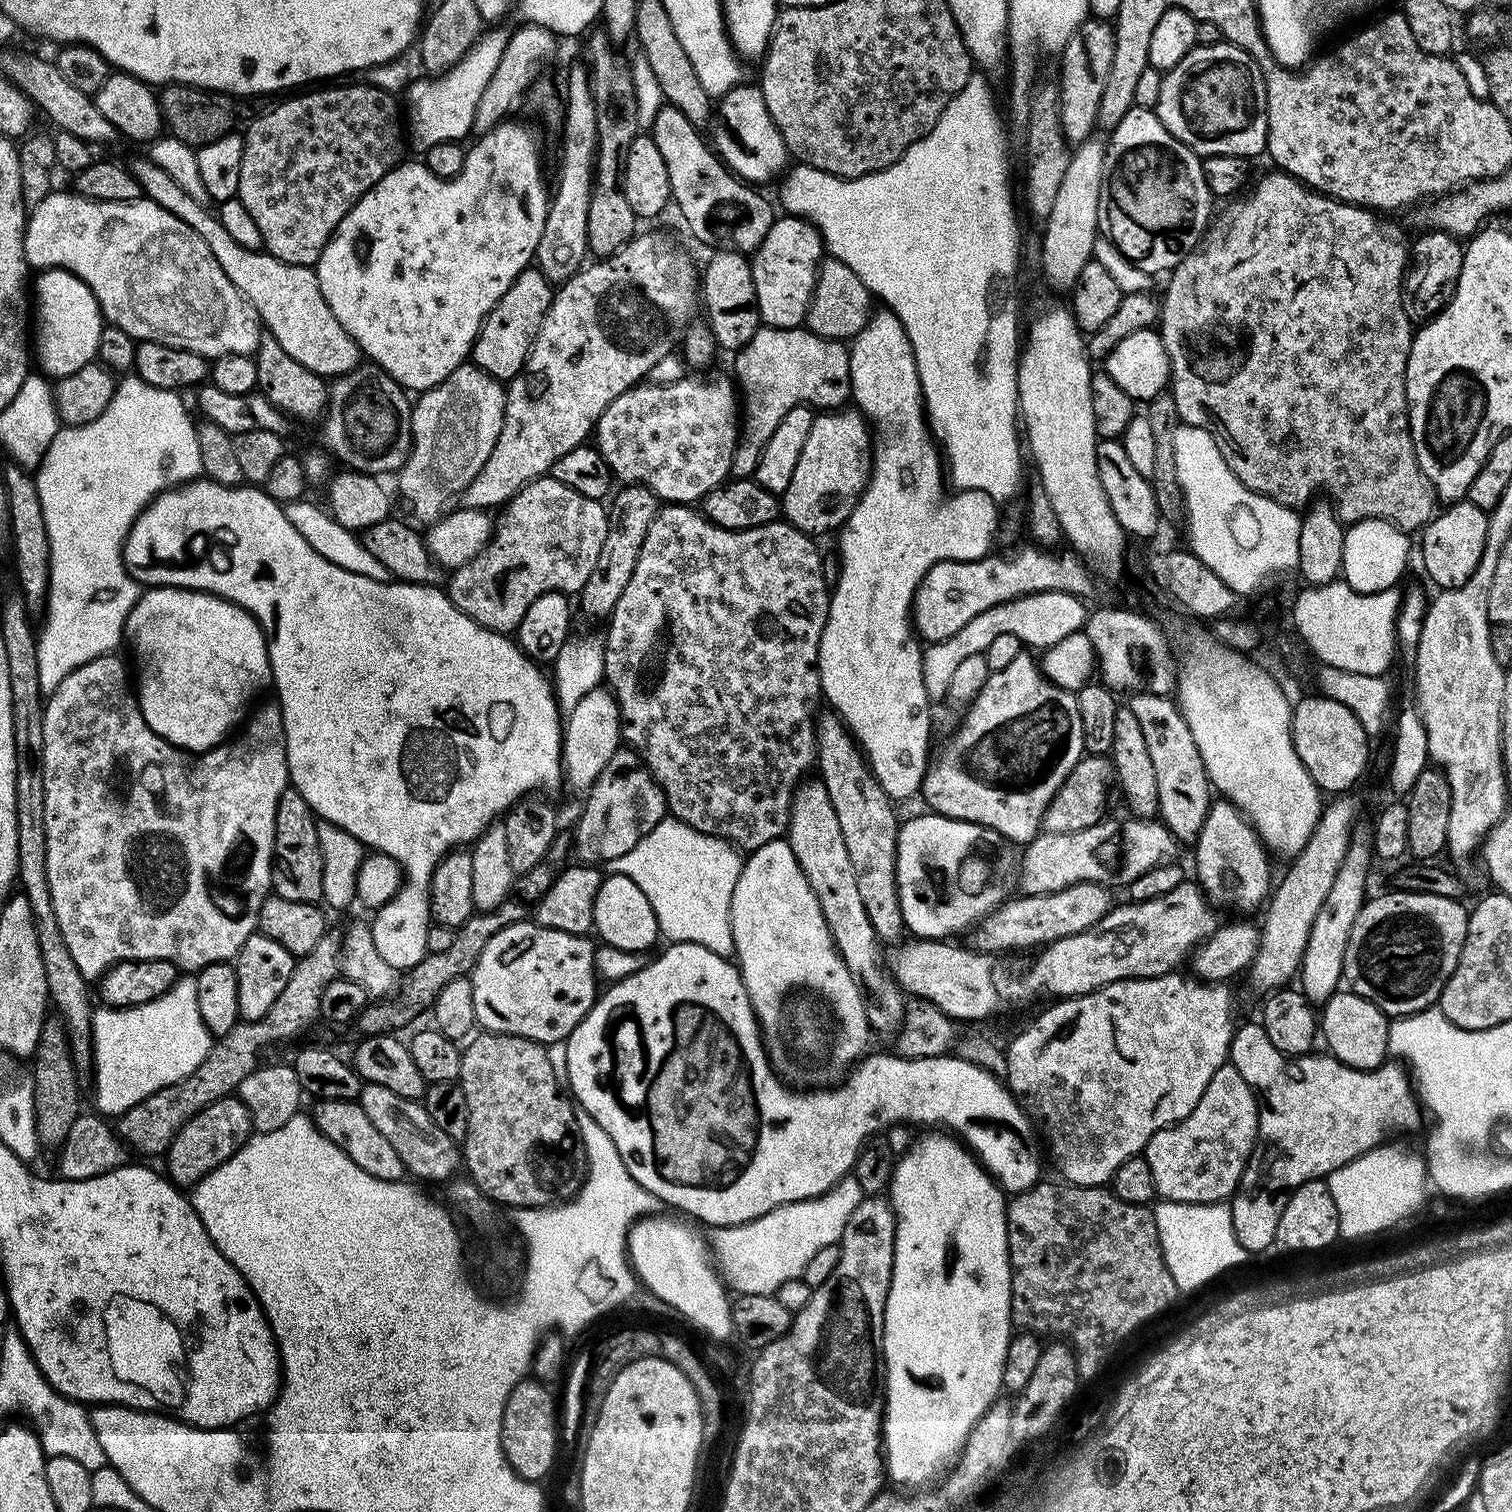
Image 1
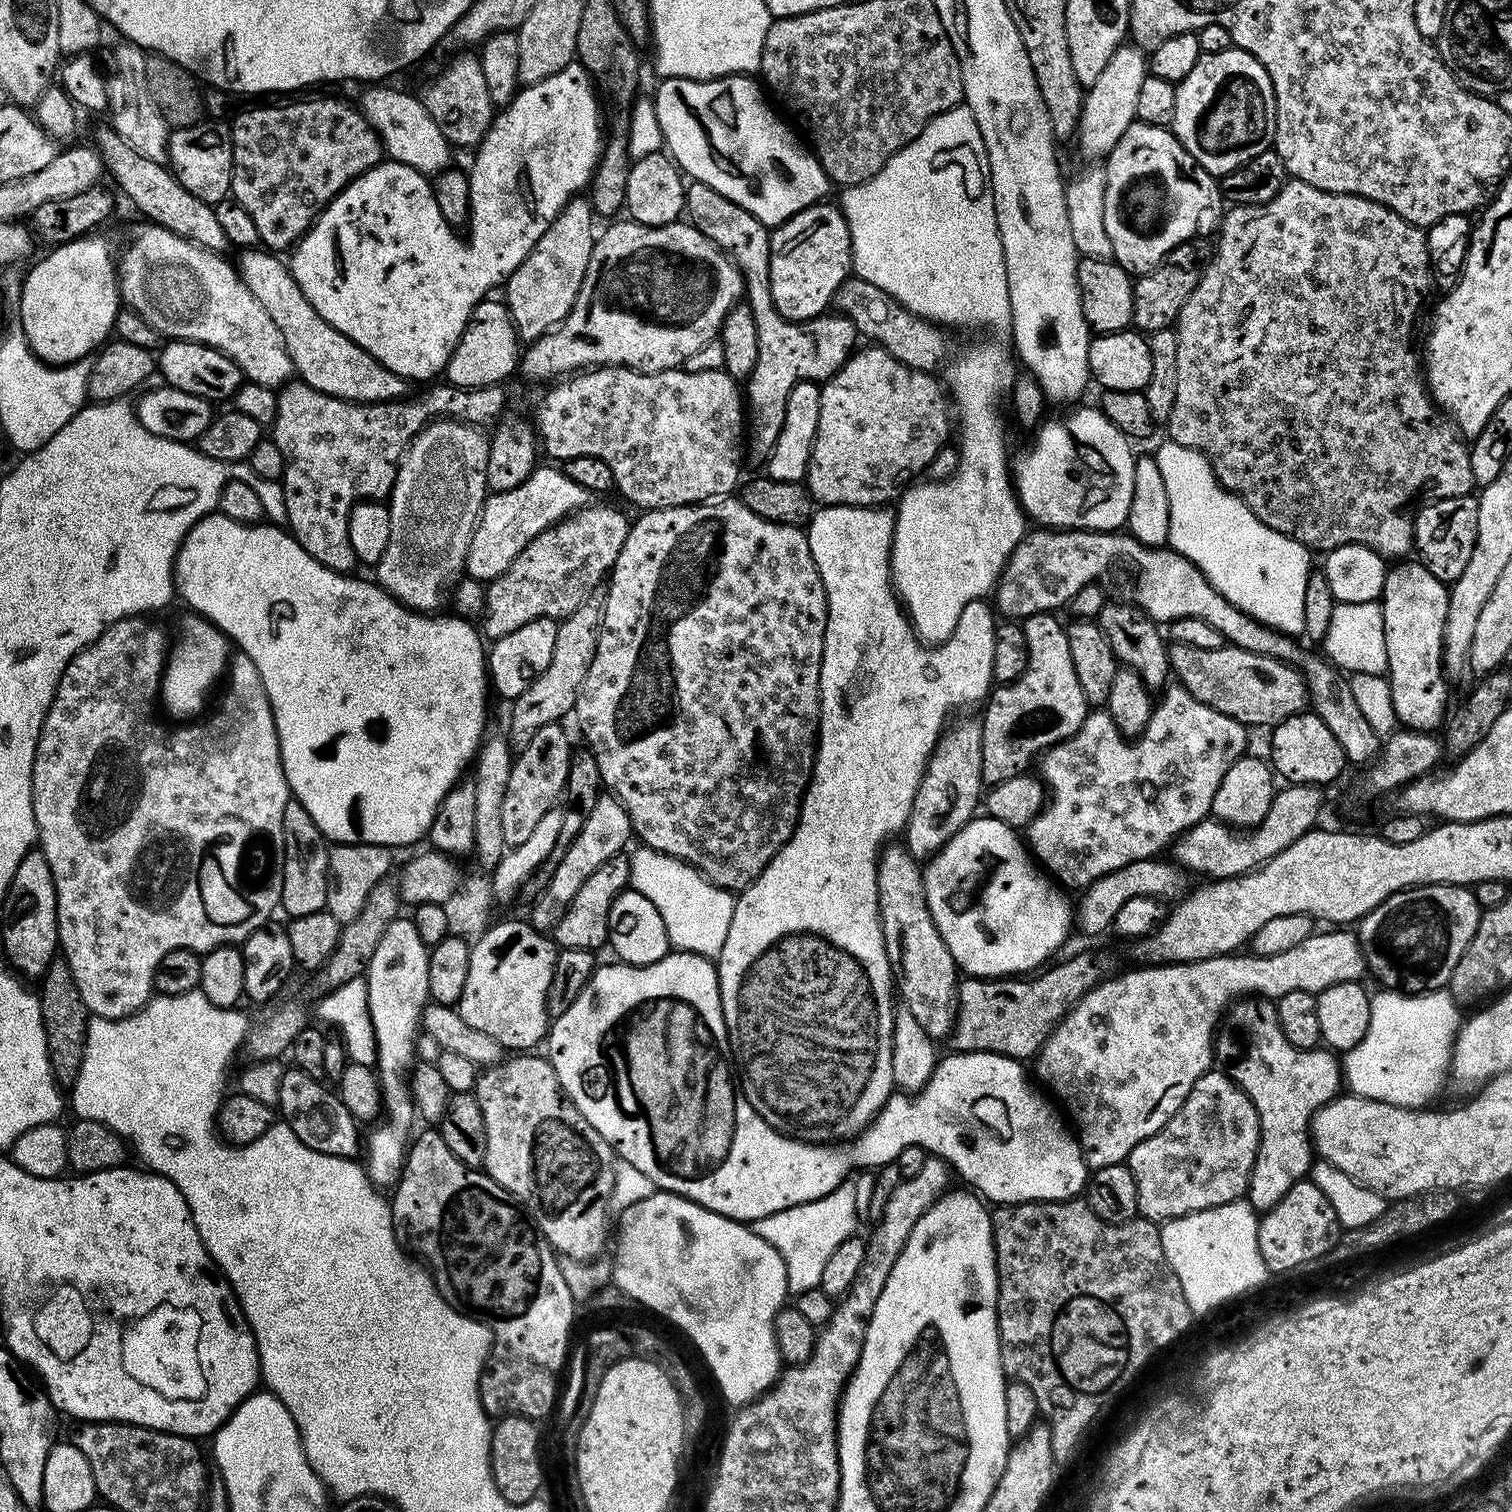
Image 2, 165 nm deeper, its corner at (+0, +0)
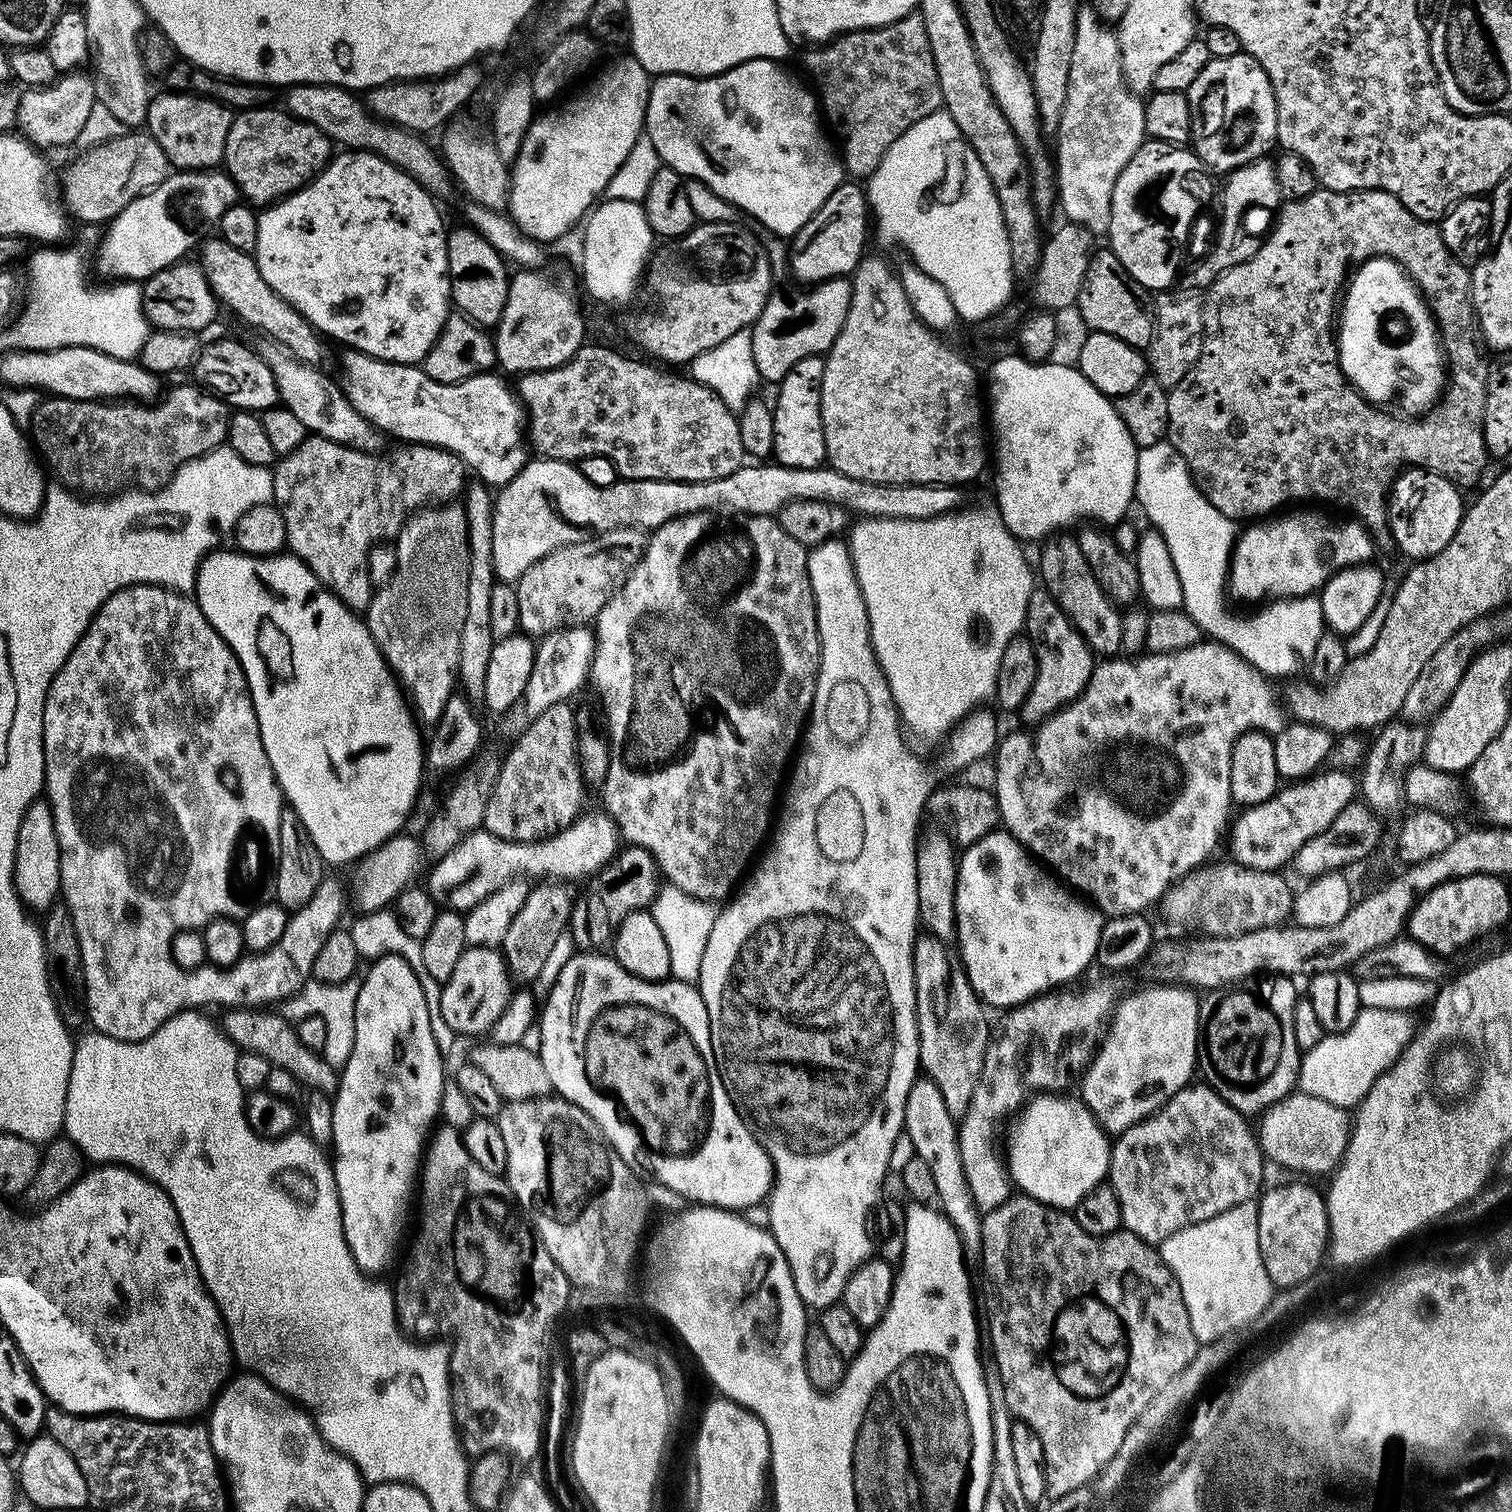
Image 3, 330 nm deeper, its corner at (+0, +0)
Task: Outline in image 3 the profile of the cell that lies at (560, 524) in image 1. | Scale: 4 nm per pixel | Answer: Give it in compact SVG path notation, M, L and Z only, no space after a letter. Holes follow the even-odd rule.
M615 528L586 542L562 546L534 562L534 566L530 566L530 570L526 570L526 574L522 574L522 578L514 585L518 594L519 631L533 638L543 638L557 628L580 626L585 622L595 621L602 606L606 606L612 593L624 577L632 573L632 567L642 558L645 543L645 533L639 528Z

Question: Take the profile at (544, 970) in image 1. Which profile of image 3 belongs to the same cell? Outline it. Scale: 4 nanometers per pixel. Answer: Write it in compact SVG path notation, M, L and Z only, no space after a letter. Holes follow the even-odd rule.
M465 947L462 958L454 965L454 974L443 981L441 990L442 1017L450 1029L464 1036L476 1036L479 1032L491 1033L494 1022L506 1010L514 991L509 979L504 957L496 948Z

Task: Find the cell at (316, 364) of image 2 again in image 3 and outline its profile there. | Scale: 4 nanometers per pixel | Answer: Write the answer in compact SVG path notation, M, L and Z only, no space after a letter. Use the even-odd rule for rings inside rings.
M345 351L340 360L338 383L344 397L366 418L373 429L397 436L397 441L410 444L435 444L464 459L465 465L477 472L479 479L489 486L503 486L516 477L530 459L530 448L526 443L526 409L515 391L503 380L503 375L480 372L457 384L434 382L425 374L423 367L414 364L395 364L367 356L365 352Z

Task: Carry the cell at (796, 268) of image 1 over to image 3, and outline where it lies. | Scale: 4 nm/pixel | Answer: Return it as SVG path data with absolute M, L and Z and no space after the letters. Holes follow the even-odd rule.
M856 182L839 184L826 198L826 202L791 237L788 249L788 267L791 275L800 279L804 286L821 284L823 280L835 280L847 277L855 272L865 255L864 243L870 236L870 209L863 187Z

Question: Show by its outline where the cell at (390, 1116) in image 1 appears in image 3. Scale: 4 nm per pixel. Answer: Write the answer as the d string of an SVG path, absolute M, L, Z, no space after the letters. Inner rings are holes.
M241 1006L225 1011L223 1015L224 1032L240 1052L258 1054L266 1058L266 1062L270 1062L273 1068L281 1068L289 1074L294 1074L296 1081L305 1089L322 1090L322 1094L335 1097L338 1087L337 1069L332 1068L321 1053L302 1046L302 1038L298 1038L295 1027L279 1011L257 1010Z

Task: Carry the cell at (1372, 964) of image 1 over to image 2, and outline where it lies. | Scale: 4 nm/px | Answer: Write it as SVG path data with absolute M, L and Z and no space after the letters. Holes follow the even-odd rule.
M1421 884L1395 892L1391 903L1389 912L1389 905L1383 903L1359 921L1358 935L1367 971L1373 972L1385 989L1399 989L1401 993L1443 989L1476 933L1482 915L1473 889L1459 884Z

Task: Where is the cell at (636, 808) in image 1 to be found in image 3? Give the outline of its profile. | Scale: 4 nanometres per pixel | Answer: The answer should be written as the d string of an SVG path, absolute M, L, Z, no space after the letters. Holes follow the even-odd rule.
M560 882L537 884L540 885L533 885L529 889L525 903L508 926L500 945L509 979L520 986L528 986L528 983L535 983L539 979L543 963L546 962L554 943L567 931L574 903L574 894L567 889L567 885Z

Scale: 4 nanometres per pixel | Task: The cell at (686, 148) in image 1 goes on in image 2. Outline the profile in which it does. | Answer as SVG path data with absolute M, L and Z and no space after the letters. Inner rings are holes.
M689 183L686 188L686 216L687 219L703 234L710 238L710 242L727 254L736 267L744 275L744 291L748 309L754 314L754 326L758 326L758 362L756 369L746 381L746 456L750 461L763 465L769 452L772 451L774 442L778 438L778 430L782 430L782 418L786 414L786 398L790 390L803 380L823 382L843 366L849 358L850 350L857 347L858 333L856 327L845 316L839 314L825 314L816 316L813 320L783 320L774 306L774 298L770 294L770 242L768 241L769 229L754 214L742 210L730 198L718 194L705 184Z

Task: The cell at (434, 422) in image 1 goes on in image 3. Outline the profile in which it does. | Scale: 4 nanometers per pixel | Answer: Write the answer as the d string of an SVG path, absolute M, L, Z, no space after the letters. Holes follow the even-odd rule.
M449 502L425 506L409 516L395 541L398 562L390 582L379 585L372 593L366 613L366 623L384 661L404 689L415 715L428 726L435 725L442 714L442 706L458 688L460 659L458 646L466 619L466 582L470 566L468 523L463 503Z

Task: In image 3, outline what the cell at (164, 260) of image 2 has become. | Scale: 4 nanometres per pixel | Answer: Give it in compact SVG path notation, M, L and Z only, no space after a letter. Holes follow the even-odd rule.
M264 342L264 345L259 345L258 351L274 374L280 404L289 408L301 420L302 426L308 428L309 433L339 444L348 444L351 448L367 449L371 445L368 443L374 435L372 424L366 418L362 418L362 414L358 414L354 406L350 406L339 383L333 377L331 380L330 377L323 376L319 367L304 364L275 342Z

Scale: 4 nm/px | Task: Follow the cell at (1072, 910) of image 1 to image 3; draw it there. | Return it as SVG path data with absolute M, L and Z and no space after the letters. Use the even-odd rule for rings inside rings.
M1235 862L1228 864L1205 863L1195 871L1181 876L1159 901L1161 908L1172 920L1201 920L1204 923L1204 932L1209 936L1237 936L1263 928L1275 928L1283 925L1293 915L1292 901L1294 888L1280 877L1279 871L1263 872L1247 868Z

